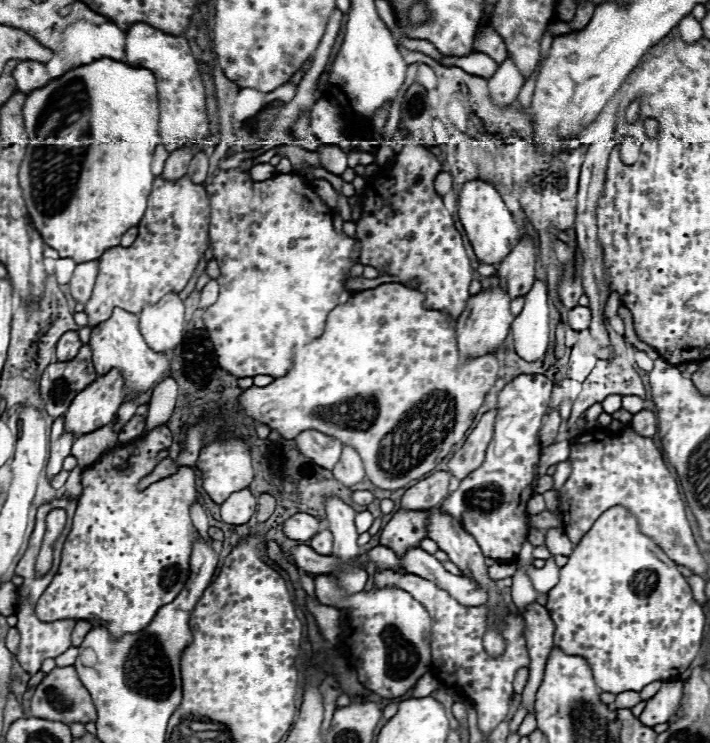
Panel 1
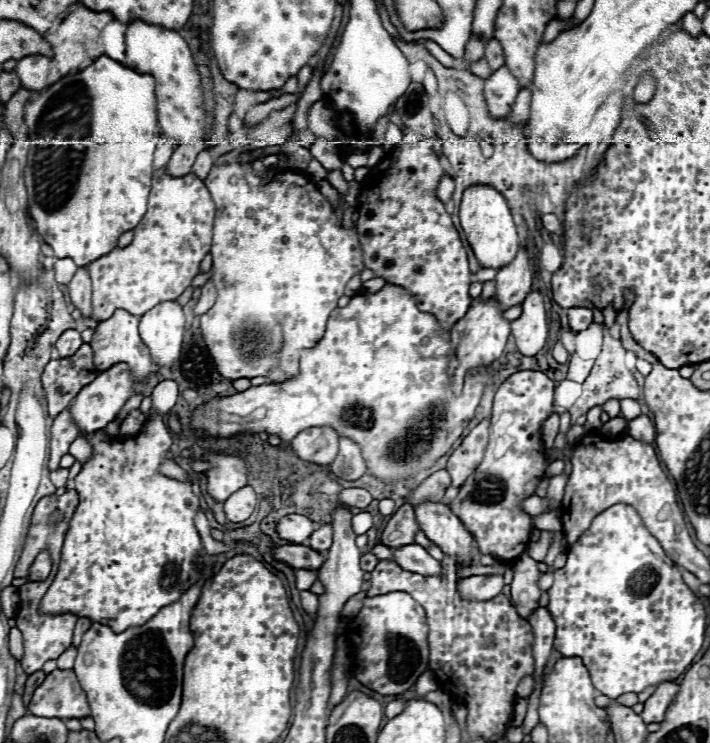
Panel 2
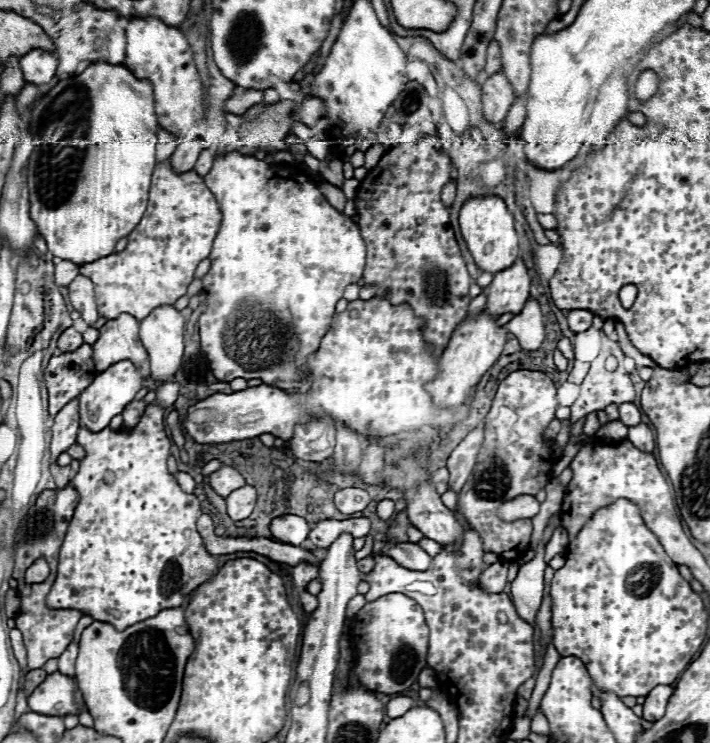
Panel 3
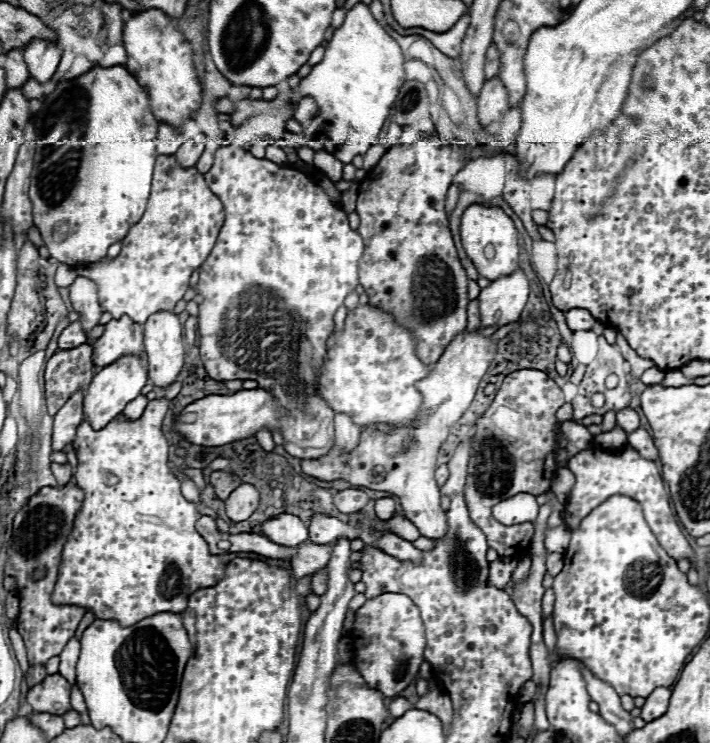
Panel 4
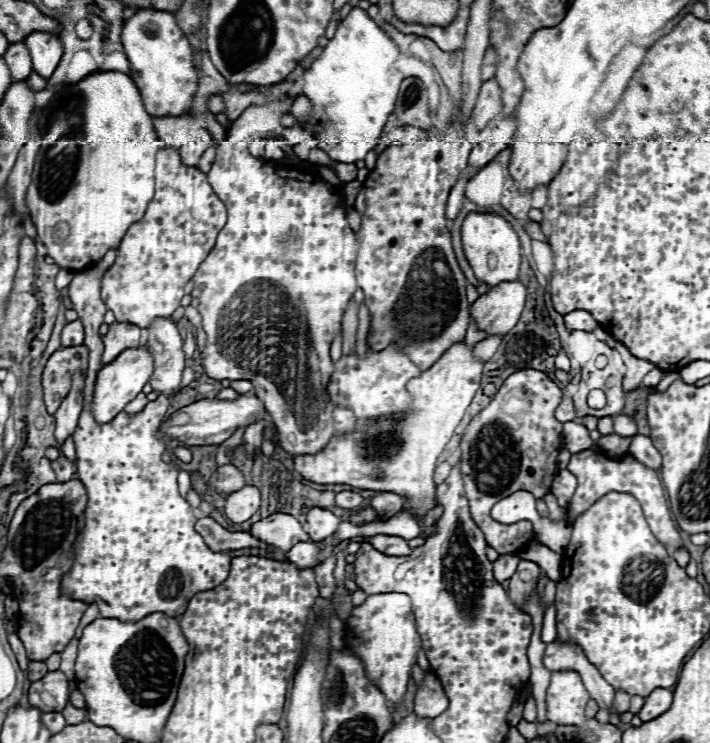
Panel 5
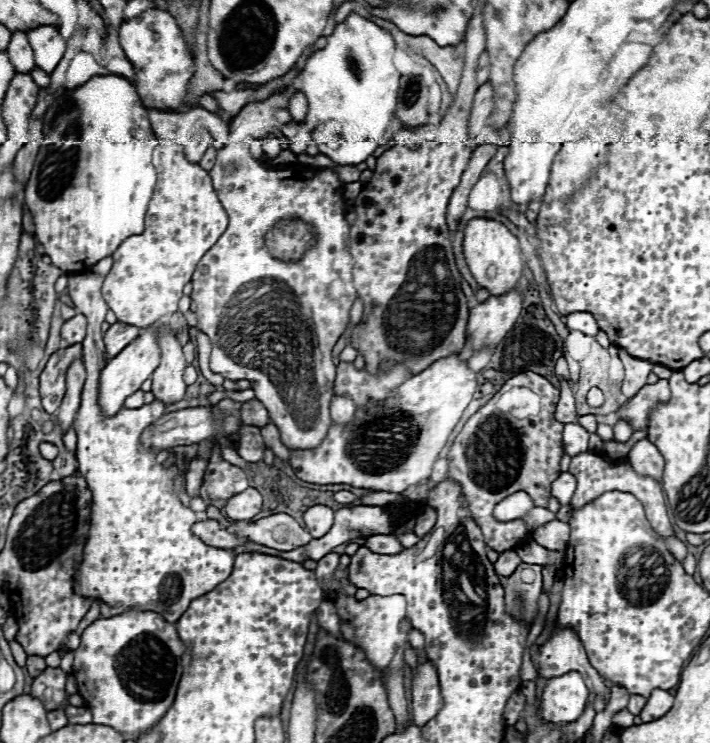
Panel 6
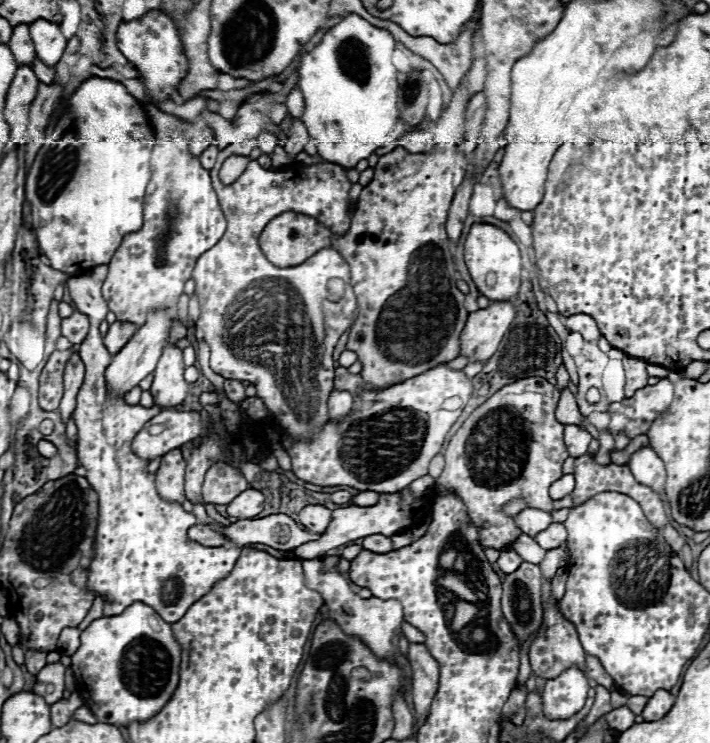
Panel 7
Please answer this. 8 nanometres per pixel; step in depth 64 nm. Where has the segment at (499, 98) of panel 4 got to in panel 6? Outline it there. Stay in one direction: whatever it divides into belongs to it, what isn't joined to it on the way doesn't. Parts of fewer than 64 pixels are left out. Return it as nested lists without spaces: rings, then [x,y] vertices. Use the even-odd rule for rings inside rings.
[[[486,82],[484,86],[478,88],[476,96],[474,96],[474,104],[472,104],[472,110],[470,110],[470,120],[468,120],[468,136],[470,136],[470,146],[474,148],[476,146],[476,138],[480,134],[480,130],[486,126],[486,120],[488,116],[492,114],[492,86]]]

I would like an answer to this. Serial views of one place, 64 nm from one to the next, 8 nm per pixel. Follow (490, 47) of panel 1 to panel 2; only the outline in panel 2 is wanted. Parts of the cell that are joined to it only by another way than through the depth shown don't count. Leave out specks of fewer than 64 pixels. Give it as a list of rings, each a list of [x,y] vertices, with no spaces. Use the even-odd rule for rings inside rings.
[[[492,38],[486,44],[486,60],[488,60],[488,66],[492,72],[498,70],[498,66],[504,66],[504,52],[502,52],[502,46],[496,38]]]

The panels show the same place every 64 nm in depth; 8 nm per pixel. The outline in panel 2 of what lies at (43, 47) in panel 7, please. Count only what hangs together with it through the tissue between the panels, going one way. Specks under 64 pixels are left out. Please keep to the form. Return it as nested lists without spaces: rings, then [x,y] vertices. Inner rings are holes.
[[[26,56],[16,62],[16,72],[20,76],[22,88],[42,90],[48,88],[50,58],[48,56]]]

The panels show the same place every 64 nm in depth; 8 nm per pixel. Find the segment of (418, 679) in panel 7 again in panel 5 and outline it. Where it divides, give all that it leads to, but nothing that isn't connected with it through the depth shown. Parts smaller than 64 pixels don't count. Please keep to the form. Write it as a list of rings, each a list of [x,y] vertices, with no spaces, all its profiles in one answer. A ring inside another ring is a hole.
[[[428,670],[424,674],[422,684],[416,690],[414,714],[418,718],[436,718],[446,708],[448,708],[448,698],[446,698],[446,694],[442,690],[442,684],[440,684],[438,676],[432,670]]]

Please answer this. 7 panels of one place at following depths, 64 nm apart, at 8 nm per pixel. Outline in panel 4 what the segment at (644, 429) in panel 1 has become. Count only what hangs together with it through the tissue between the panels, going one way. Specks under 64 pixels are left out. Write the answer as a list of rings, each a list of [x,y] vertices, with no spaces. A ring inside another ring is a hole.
[[[638,428],[634,430],[632,434],[628,434],[628,444],[642,456],[642,458],[650,458],[652,462],[658,462],[658,450],[654,446],[654,440],[652,436],[644,430],[644,428]]]

